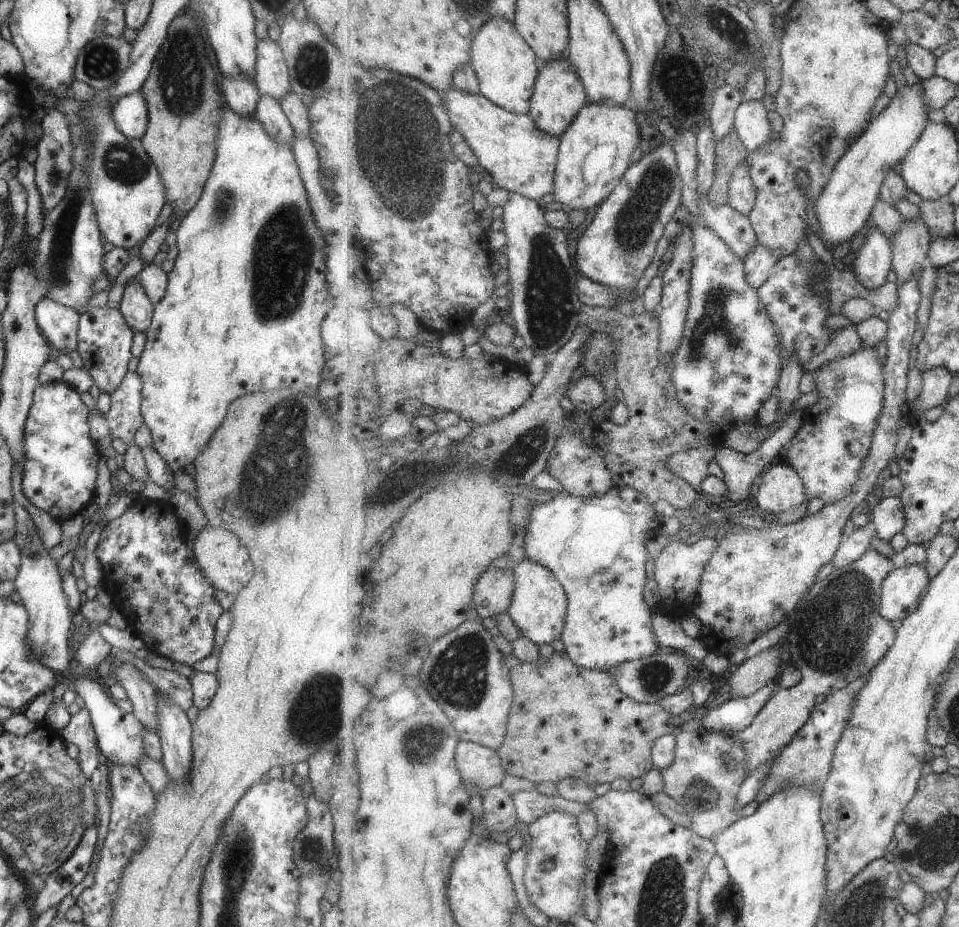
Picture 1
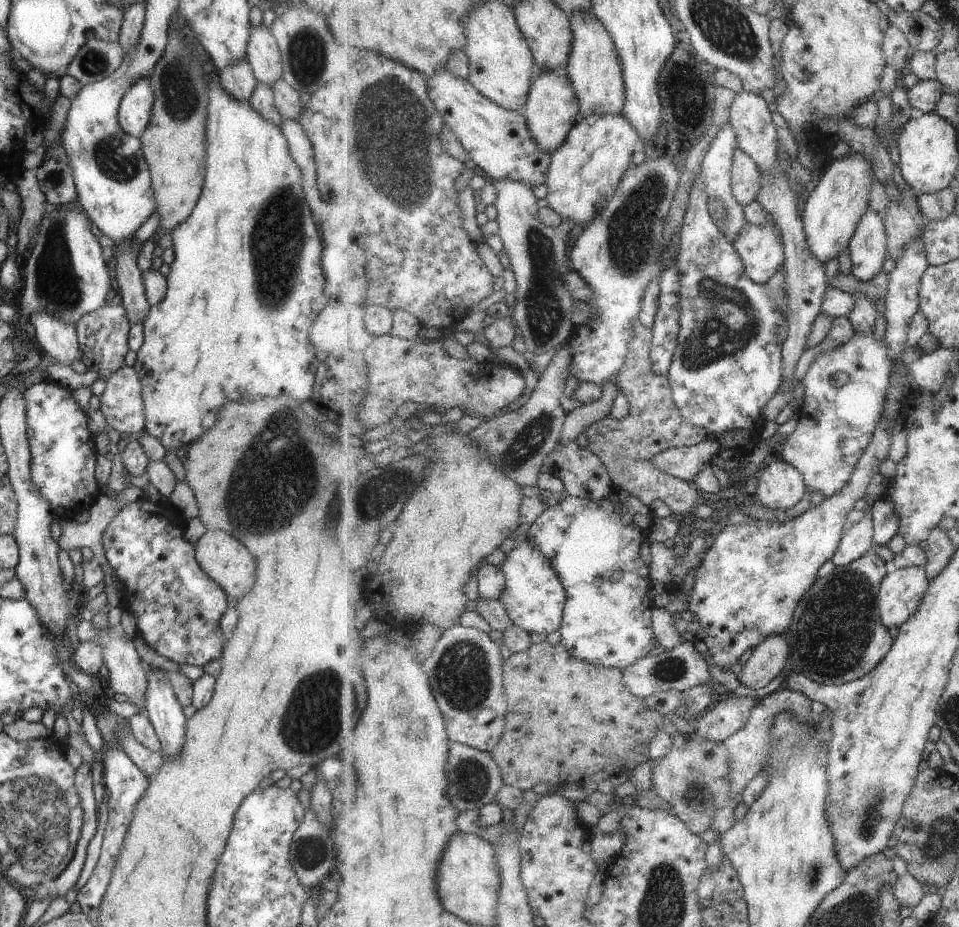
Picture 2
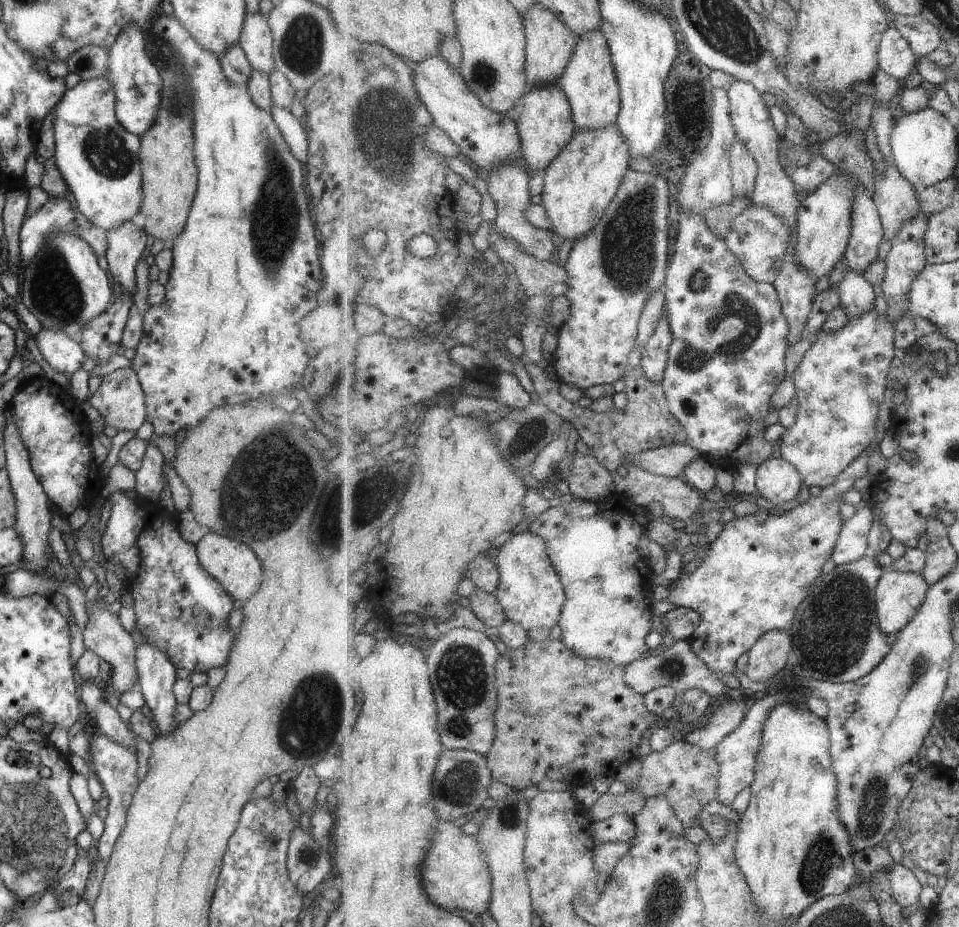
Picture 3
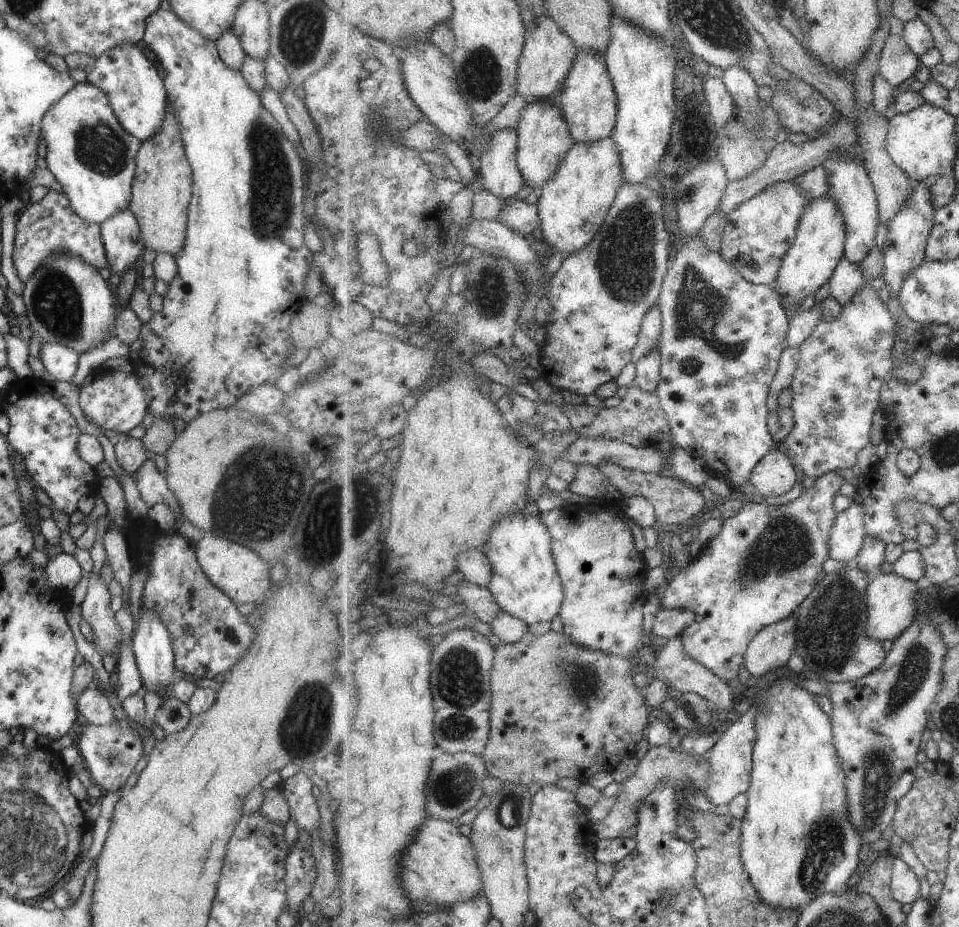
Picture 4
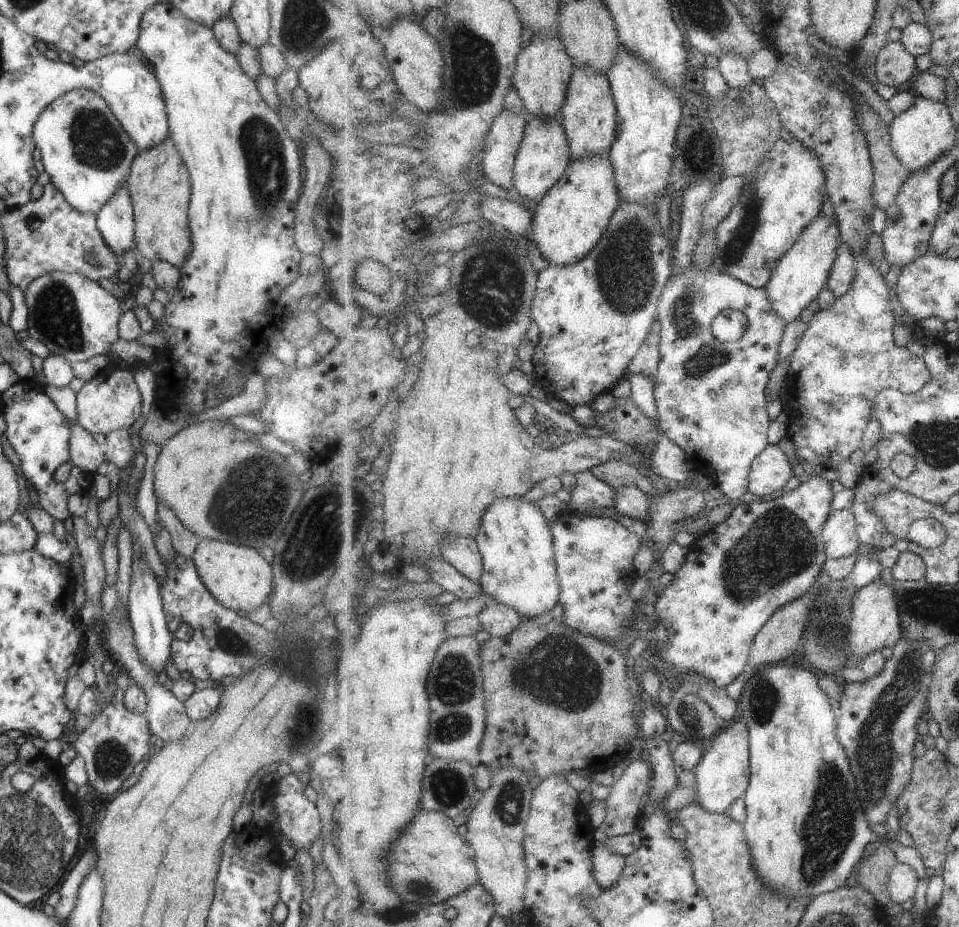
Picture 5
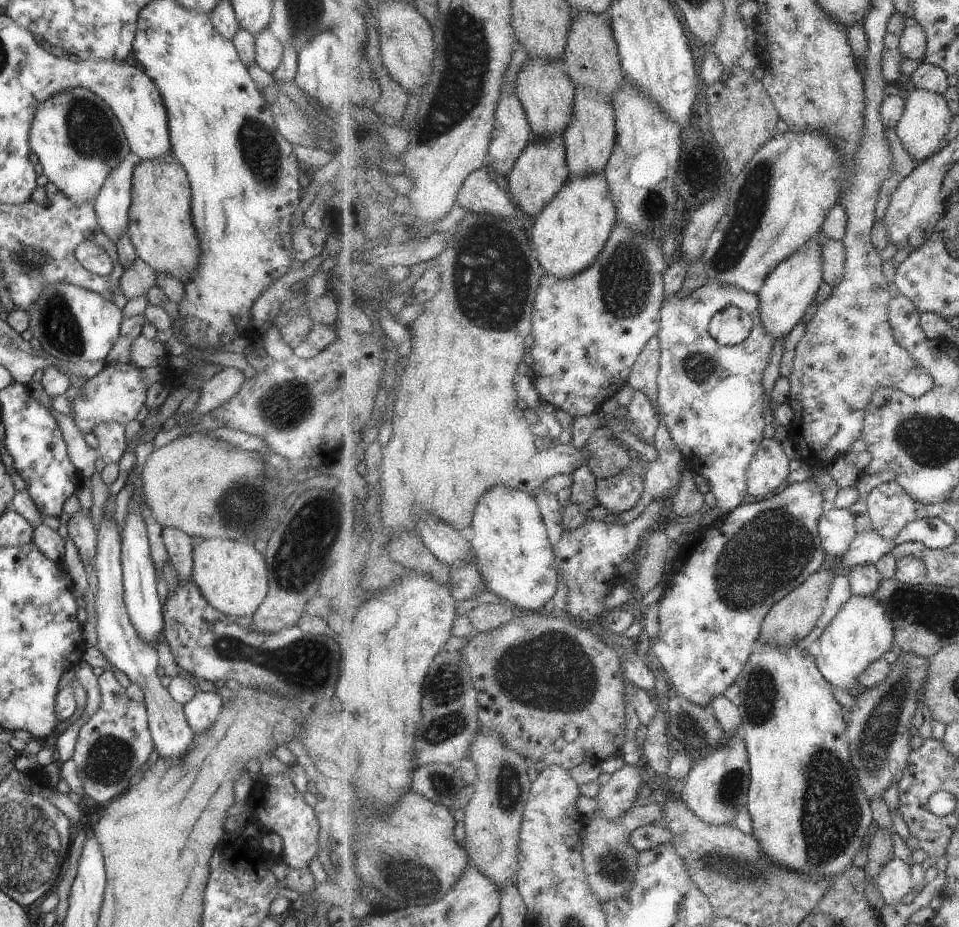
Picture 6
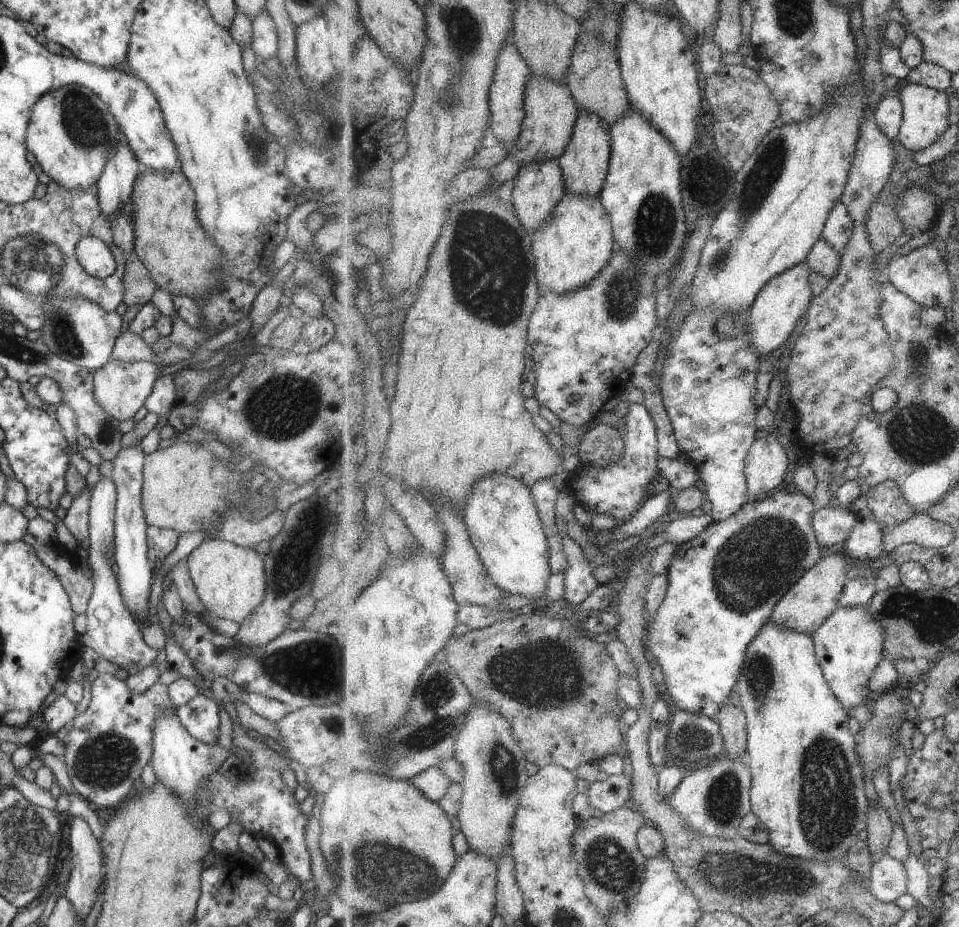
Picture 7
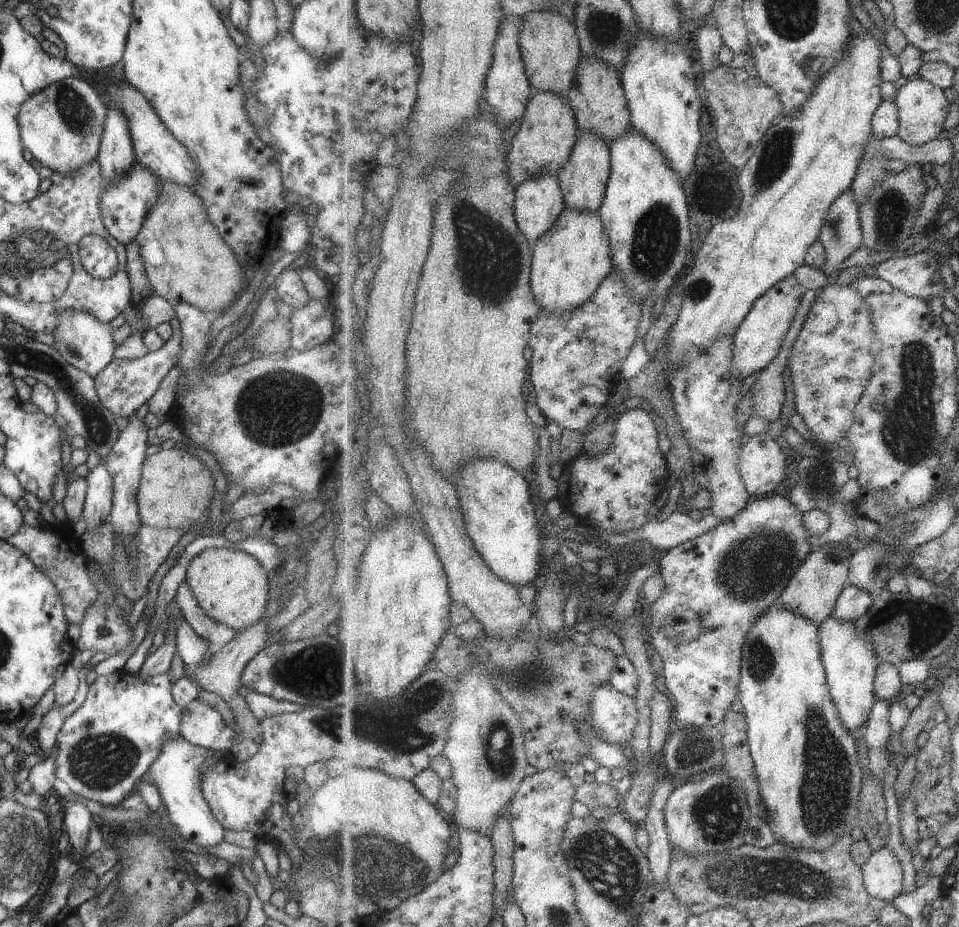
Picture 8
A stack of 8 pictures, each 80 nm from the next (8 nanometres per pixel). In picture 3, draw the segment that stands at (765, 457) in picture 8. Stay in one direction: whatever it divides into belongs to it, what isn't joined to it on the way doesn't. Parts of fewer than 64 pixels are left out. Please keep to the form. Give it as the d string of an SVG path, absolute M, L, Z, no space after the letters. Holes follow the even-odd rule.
M776 453L770 460L757 466L756 470L756 488L759 495L773 504L785 504L789 500L795 500L800 497L800 492L805 488L804 478L801 477L800 470L782 458L781 454Z

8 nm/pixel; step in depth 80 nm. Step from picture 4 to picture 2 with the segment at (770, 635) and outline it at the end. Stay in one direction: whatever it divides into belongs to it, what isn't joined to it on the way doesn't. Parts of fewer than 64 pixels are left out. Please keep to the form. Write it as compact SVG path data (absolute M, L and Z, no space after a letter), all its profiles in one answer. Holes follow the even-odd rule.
M783 635L769 637L763 644L756 646L751 657L742 667L739 685L759 690L773 682L789 658L789 643Z

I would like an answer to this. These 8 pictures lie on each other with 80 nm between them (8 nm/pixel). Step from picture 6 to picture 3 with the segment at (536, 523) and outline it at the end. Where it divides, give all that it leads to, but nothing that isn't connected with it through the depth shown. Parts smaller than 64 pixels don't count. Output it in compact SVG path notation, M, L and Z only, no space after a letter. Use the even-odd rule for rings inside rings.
M527 529L509 535L498 547L494 562L499 569L499 586L495 596L503 605L508 618L527 630L555 628L560 624L565 601L568 600L564 584L549 558L549 548L540 533Z

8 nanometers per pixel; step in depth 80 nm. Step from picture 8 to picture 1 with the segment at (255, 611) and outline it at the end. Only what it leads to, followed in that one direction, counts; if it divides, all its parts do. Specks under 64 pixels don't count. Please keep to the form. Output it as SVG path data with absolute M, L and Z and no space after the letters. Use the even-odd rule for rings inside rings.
M205 526L193 539L191 556L202 574L215 589L235 595L249 582L253 574L253 563L248 550L231 531Z

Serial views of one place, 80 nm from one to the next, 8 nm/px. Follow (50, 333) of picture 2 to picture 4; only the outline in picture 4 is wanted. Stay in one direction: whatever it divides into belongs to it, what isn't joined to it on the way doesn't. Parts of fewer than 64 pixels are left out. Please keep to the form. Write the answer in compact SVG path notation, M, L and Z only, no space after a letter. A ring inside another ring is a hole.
M42 342L39 350L39 359L49 374L50 382L68 382L78 366L77 352L61 344Z

